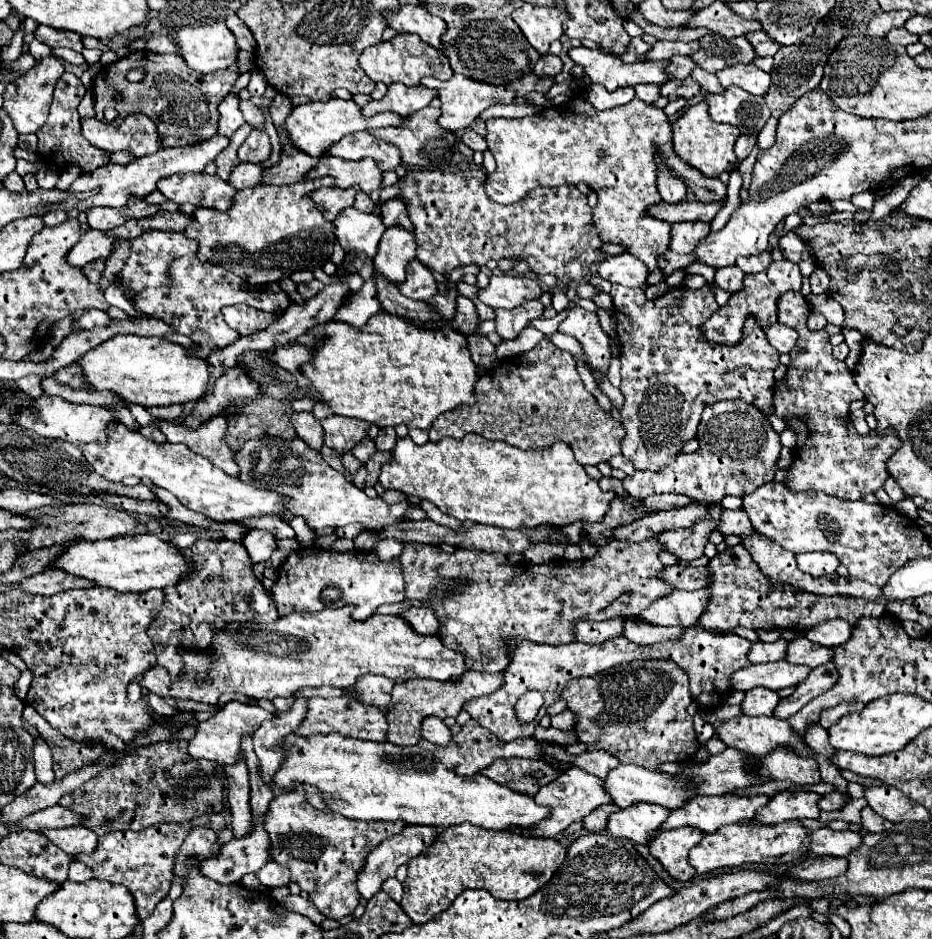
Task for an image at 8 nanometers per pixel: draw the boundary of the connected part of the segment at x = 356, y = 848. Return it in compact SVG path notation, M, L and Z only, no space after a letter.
M297 790L277 794L265 814L271 860L291 870L291 880L307 890L313 906L331 920L341 920L357 908L355 880L367 854L385 838L399 834L403 826L399 822L363 822L345 818L339 812L319 812Z

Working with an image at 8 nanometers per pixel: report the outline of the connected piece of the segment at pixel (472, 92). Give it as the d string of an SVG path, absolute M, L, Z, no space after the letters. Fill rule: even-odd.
M453 74L451 80L441 82L435 80L431 76L421 80L423 86L437 90L437 96L441 100L441 116L439 116L439 126L449 130L449 132L463 132L465 128L469 128L469 124L477 118L479 112L483 112L485 108L493 106L493 104L511 104L515 98L515 92L509 90L507 86L491 86L491 84L483 84L477 82L473 78L465 78L463 74Z

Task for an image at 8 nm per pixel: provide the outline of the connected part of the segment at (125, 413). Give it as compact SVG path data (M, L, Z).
M122 406L108 407L118 418L120 422L123 422L128 428L132 430L138 430L141 426L136 422L136 420L131 415L130 411Z

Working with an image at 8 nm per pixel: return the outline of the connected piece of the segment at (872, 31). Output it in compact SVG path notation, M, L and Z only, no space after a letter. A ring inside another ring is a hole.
M899 10L899 12L883 12L883 14L877 14L869 20L867 24L867 34L869 36L885 36L891 28L897 28L897 26L903 26L913 14L907 12L907 10Z

